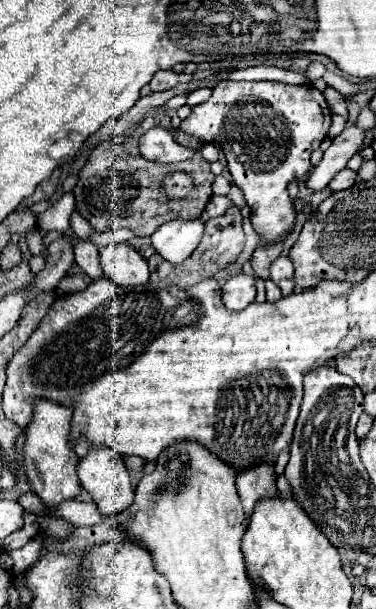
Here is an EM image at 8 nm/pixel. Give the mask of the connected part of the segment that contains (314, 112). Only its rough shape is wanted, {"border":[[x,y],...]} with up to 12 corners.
{"border":[[221,82],[181,130],[225,152],[263,244],[295,226],[331,110],[309,84]]}

